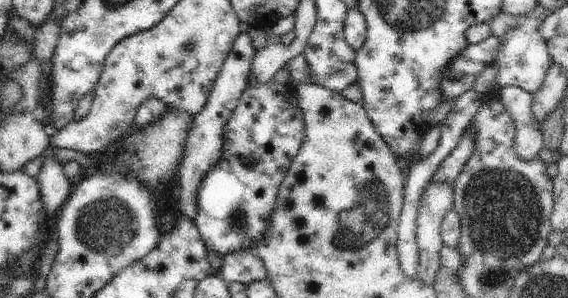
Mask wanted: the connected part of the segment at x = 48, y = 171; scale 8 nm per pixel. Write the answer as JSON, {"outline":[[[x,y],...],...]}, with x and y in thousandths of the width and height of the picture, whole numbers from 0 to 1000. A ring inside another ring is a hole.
{"outline":[[[79,530],[74,570],[65,591],[72,631],[72,668],[77,688],[77,705],[83,711],[83,728],[88,735],[102,695],[116,678],[123,638],[123,617],[113,587],[111,557],[92,530]]]}

